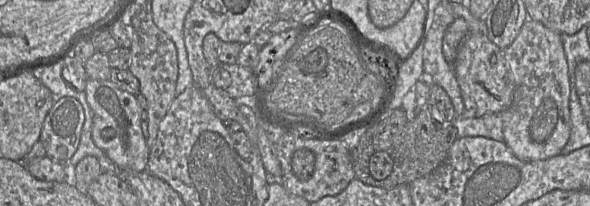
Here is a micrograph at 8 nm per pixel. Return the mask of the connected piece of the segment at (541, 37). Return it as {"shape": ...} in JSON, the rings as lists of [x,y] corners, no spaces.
{"shape":[[[528,18],[518,36],[504,50],[504,56],[513,83],[514,94],[511,105],[503,112],[502,116],[503,141],[513,154],[523,161],[545,160],[561,154],[571,132],[570,81],[561,34],[547,28],[538,21]]]}

